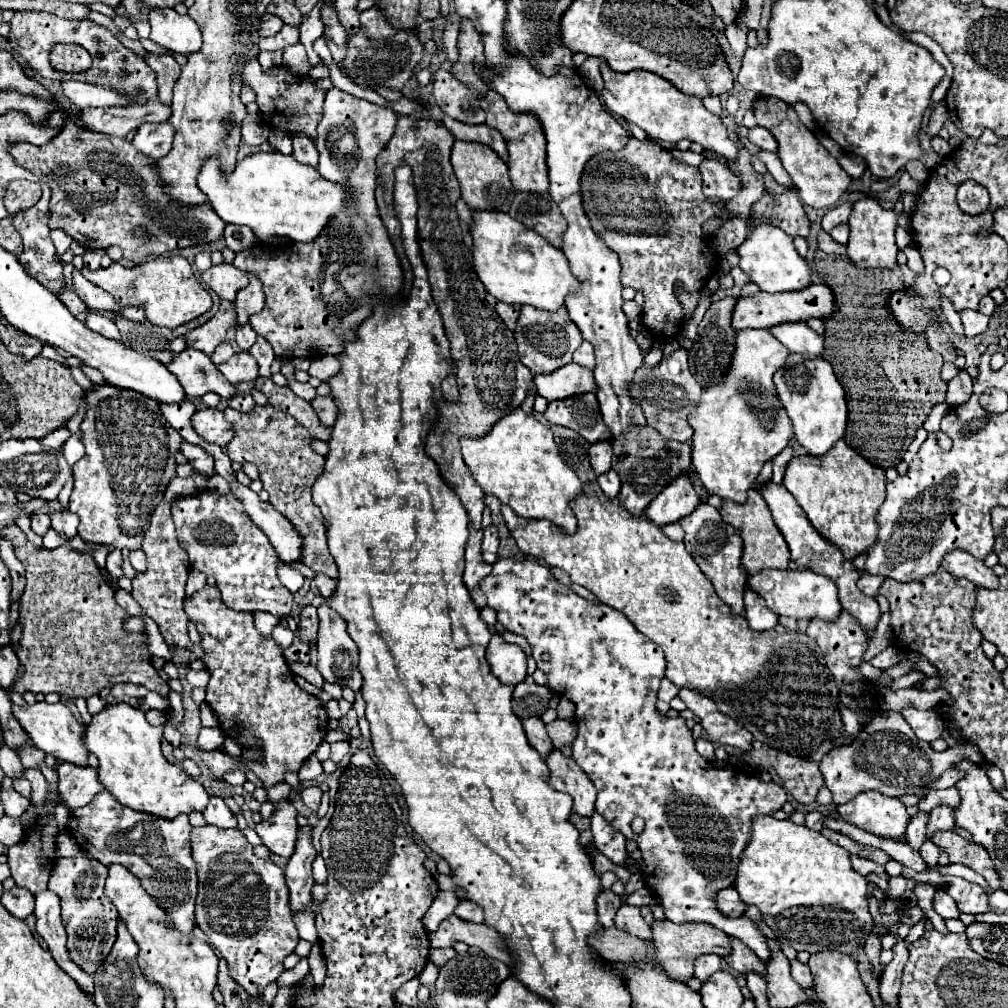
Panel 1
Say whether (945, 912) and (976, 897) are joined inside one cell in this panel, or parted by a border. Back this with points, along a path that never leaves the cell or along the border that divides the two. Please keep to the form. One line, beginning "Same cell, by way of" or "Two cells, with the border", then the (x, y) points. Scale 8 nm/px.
Two cells, with the border (937, 889), (943, 890), (944, 892), (946, 892), (946, 894), (949, 894), (956, 901), (956, 906), (958, 907), (958, 910), (961, 913)

